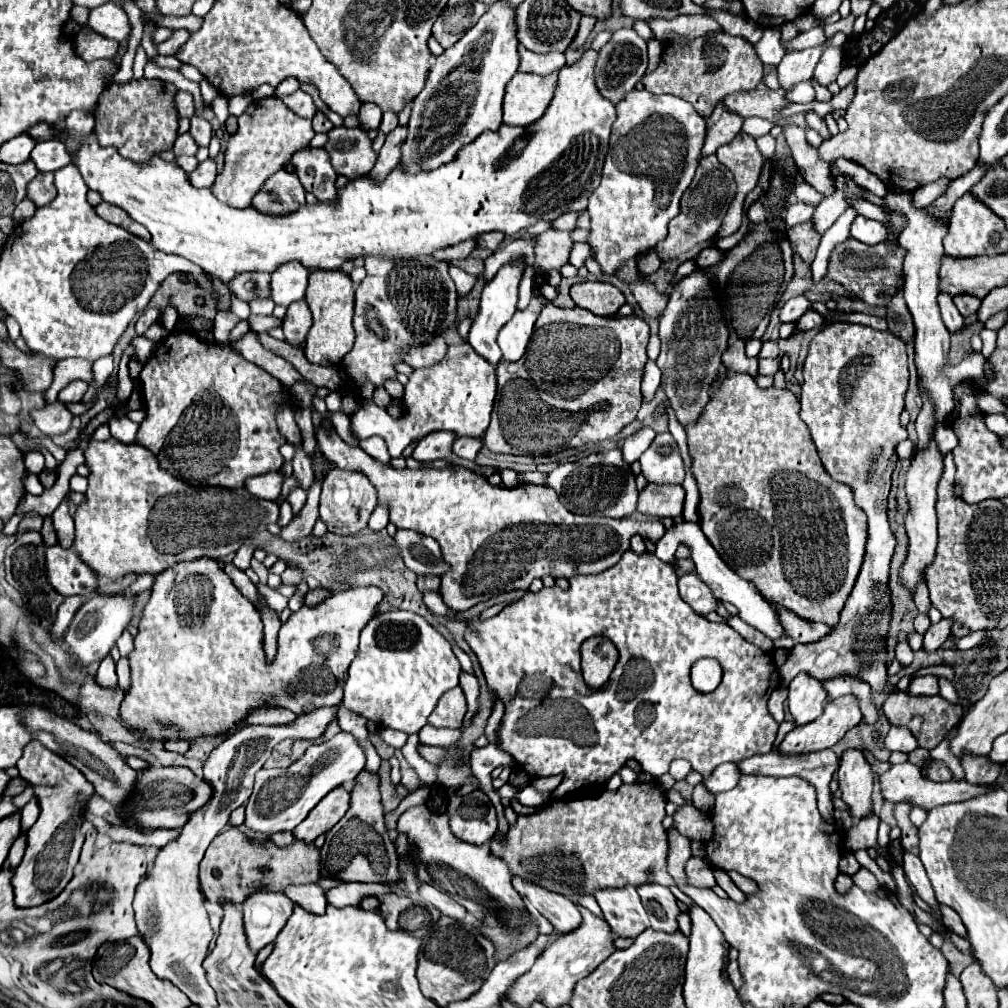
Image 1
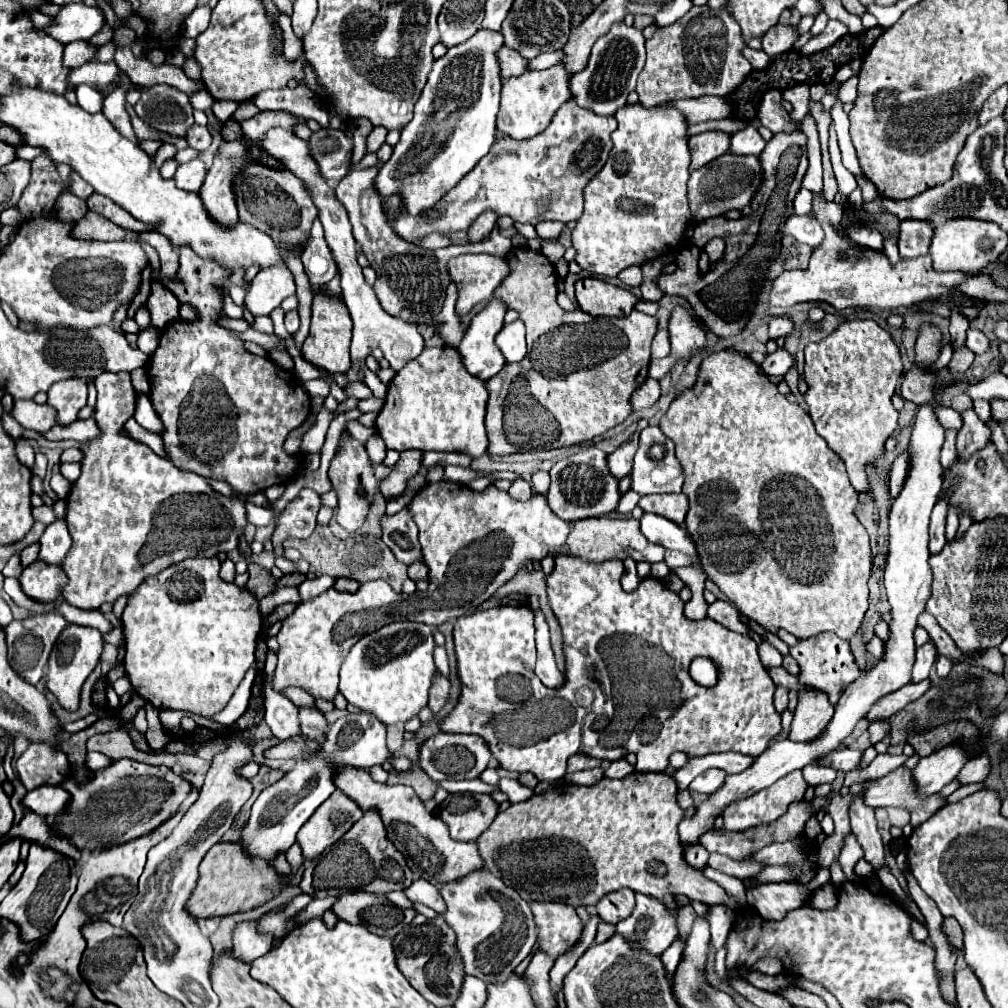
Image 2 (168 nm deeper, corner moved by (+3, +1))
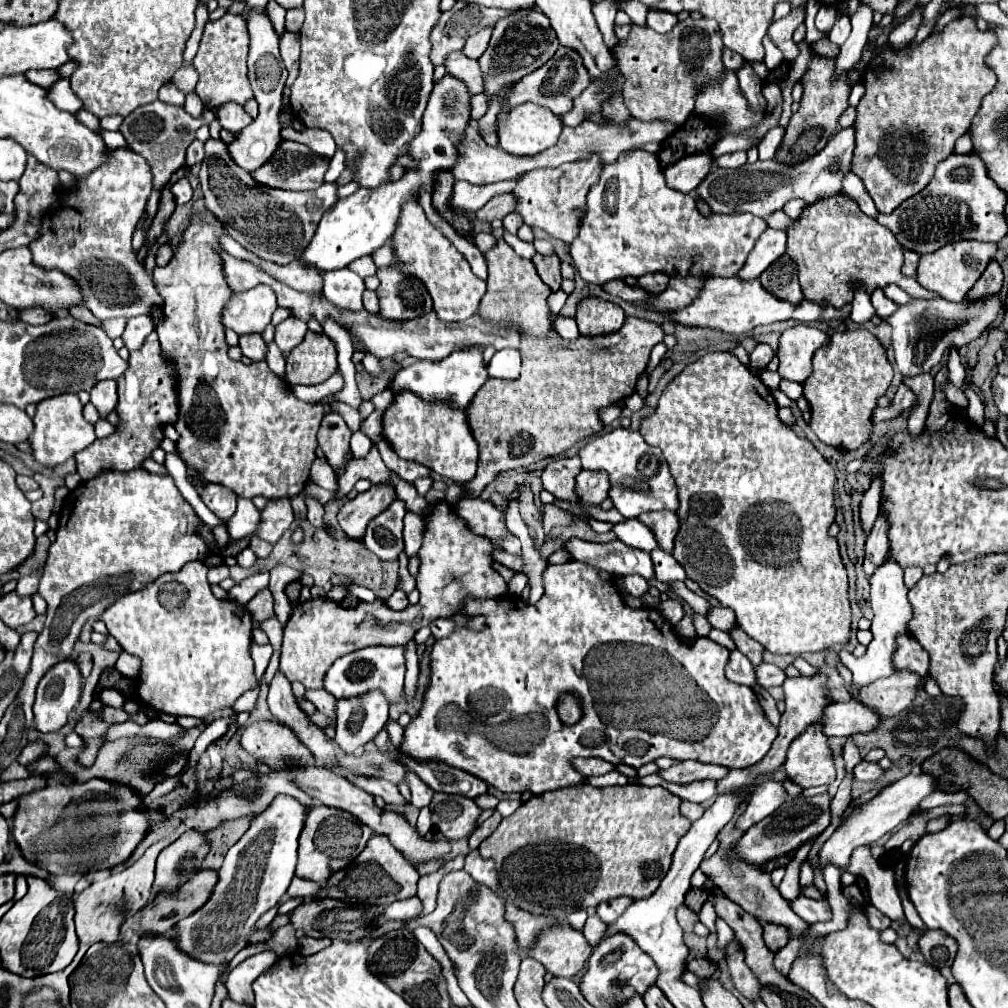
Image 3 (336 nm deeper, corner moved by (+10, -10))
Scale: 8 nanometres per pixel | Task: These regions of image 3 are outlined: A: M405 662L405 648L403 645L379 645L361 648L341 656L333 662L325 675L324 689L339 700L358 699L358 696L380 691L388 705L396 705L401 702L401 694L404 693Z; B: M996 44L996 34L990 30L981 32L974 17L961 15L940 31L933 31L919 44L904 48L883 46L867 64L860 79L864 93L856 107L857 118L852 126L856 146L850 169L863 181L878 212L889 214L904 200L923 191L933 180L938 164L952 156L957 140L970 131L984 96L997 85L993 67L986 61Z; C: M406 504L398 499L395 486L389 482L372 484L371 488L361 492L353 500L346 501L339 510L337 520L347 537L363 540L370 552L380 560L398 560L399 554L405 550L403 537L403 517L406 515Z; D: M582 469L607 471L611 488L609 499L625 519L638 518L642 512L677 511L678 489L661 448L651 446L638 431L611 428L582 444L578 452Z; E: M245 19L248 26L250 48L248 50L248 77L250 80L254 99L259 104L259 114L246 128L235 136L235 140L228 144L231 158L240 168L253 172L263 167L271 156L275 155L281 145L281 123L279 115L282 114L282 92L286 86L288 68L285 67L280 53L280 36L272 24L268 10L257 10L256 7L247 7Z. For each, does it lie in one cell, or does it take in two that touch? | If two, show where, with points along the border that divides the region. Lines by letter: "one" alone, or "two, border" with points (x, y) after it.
A: one
B: one
C: two, border (398, 499), (379, 513), (366, 526), (363, 539)
D: one
E: one

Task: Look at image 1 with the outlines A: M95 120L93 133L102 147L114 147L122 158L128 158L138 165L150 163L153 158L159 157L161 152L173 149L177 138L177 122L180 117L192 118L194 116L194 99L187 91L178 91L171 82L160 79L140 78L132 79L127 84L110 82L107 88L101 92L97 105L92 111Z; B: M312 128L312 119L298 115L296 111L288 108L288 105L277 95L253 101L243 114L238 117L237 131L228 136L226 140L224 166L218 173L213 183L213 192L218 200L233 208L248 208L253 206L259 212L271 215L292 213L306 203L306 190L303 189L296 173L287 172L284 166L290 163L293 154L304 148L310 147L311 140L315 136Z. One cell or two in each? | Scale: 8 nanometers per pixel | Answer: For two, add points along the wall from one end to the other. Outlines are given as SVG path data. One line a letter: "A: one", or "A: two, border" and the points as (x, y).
A: two, border (178, 91), (173, 96), (173, 101), (180, 116)
B: two, border (283, 170), (279, 169), (273, 173), (260, 186), (250, 201), (251, 205)

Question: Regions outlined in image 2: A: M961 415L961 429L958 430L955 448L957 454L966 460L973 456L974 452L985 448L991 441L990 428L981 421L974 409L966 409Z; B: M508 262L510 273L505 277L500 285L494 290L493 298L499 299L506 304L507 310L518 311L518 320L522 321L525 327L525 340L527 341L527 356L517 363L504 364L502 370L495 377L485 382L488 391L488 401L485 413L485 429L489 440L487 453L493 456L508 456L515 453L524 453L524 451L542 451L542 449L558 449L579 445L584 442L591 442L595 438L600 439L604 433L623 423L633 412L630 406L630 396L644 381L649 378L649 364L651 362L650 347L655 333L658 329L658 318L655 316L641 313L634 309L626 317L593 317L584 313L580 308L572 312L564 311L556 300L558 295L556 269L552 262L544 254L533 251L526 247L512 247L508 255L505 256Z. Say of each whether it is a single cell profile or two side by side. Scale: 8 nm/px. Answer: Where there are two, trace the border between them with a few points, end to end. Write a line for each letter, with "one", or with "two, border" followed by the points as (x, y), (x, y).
A: one
B: one

